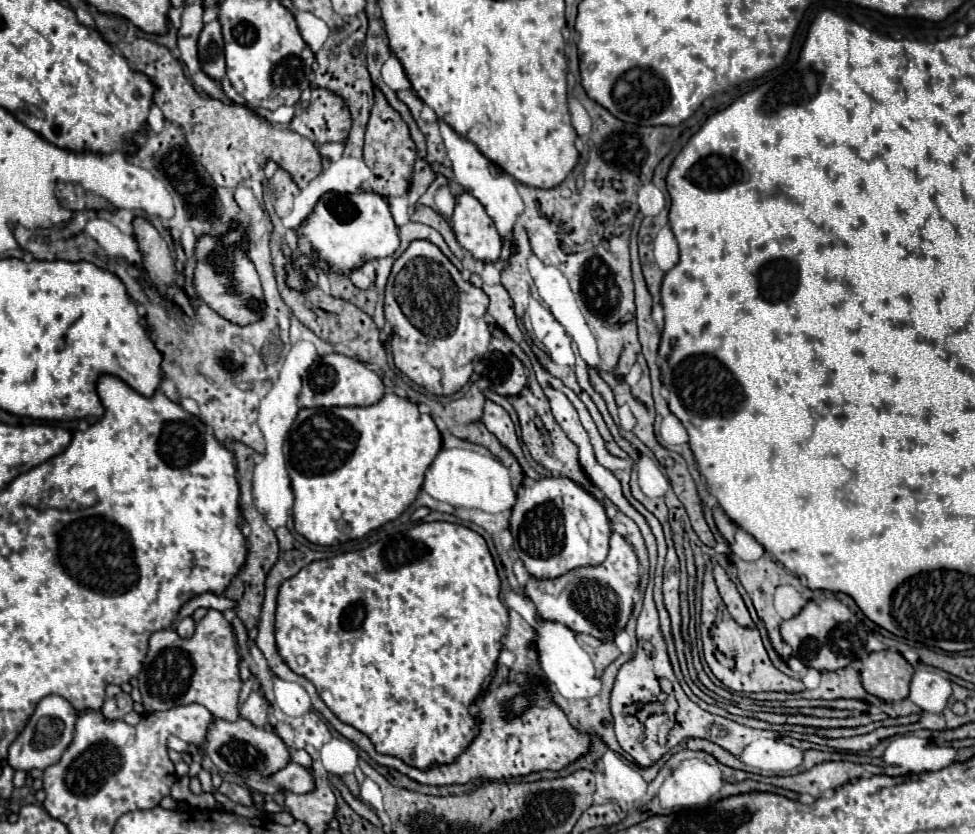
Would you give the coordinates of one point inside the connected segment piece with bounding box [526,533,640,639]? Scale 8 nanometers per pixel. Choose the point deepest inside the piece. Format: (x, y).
(597, 600)

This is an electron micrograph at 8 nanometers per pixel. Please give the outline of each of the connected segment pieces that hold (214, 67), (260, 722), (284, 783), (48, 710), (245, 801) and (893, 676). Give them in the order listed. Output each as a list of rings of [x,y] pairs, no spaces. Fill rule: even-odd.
[[[218,19],[204,25],[200,39],[198,39],[198,57],[202,69],[212,79],[222,79],[226,73],[226,59],[224,59],[224,39],[222,39],[222,25]]]
[[[254,689],[252,693],[250,693],[250,697],[246,699],[246,703],[242,703],[240,707],[238,707],[238,711],[240,711],[240,717],[244,717],[244,719],[248,719],[252,725],[256,725],[256,727],[266,727],[266,715],[268,715],[268,709],[270,709],[270,705],[266,703],[266,699],[262,697],[262,691],[260,689]]]
[[[292,761],[274,775],[270,775],[270,779],[278,783],[284,791],[292,791],[292,793],[308,793],[310,789],[314,789],[314,779],[310,771]]]
[[[58,695],[44,697],[36,705],[36,711],[28,719],[26,727],[22,729],[22,733],[10,745],[10,753],[8,753],[10,767],[22,769],[22,771],[30,771],[30,769],[46,769],[46,767],[54,765],[60,759],[60,755],[64,753],[64,749],[72,741],[76,717],[78,717],[78,711],[66,699],[62,699]]]
[[[222,783],[220,785],[220,789],[216,789],[216,791],[220,791],[220,793],[224,793],[230,801],[234,801],[234,803],[240,803],[240,805],[252,805],[252,799],[250,799],[250,791],[246,789],[246,787],[242,787],[242,785],[236,785],[236,783]]]
[[[892,649],[870,653],[864,659],[860,671],[862,687],[884,701],[898,701],[908,697],[908,685],[914,675],[914,667]]]

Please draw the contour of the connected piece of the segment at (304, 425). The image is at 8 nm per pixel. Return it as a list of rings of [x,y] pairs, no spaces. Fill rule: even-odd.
[[[386,393],[370,407],[330,407],[330,409],[300,409],[292,431],[284,443],[286,467],[294,491],[294,525],[296,531],[316,545],[338,545],[350,539],[360,539],[380,525],[396,519],[410,507],[422,487],[422,477],[434,457],[442,449],[442,435],[434,419],[420,413],[418,405]],[[338,523],[348,523],[350,531],[340,531]]]

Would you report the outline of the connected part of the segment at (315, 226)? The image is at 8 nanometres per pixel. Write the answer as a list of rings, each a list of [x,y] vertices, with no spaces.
[[[364,191],[356,195],[340,195],[340,193],[326,193],[314,207],[314,211],[308,215],[308,219],[296,229],[298,235],[298,249],[292,253],[290,259],[290,273],[288,283],[296,289],[304,287],[304,275],[302,265],[312,263],[312,255],[316,255],[320,261],[330,265],[330,271],[352,271],[360,267],[368,259],[380,259],[392,255],[398,245],[398,227],[392,219],[390,207],[384,201],[382,195]]]

